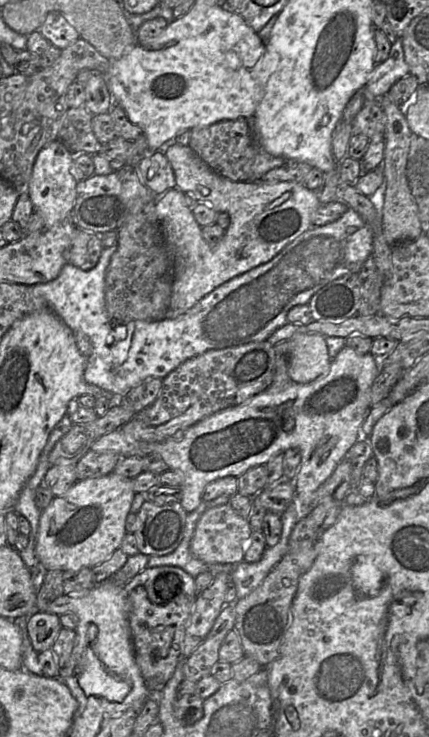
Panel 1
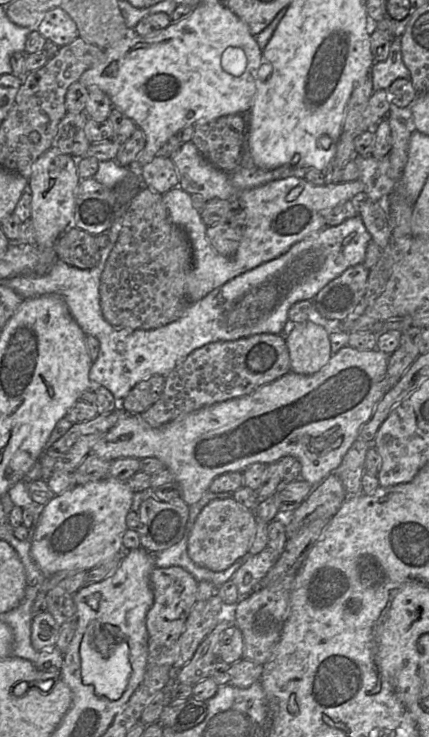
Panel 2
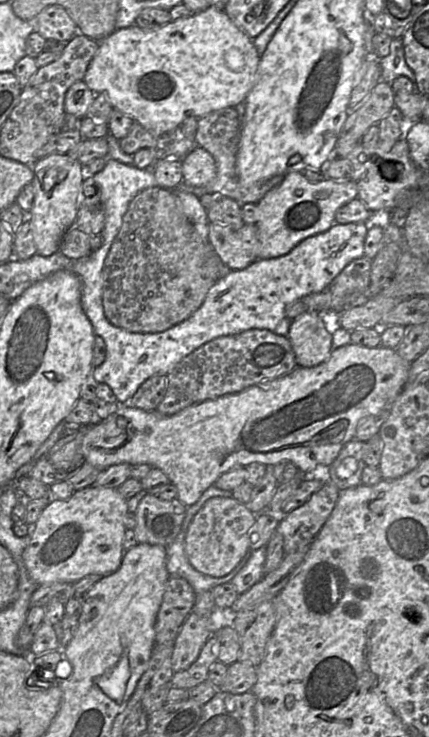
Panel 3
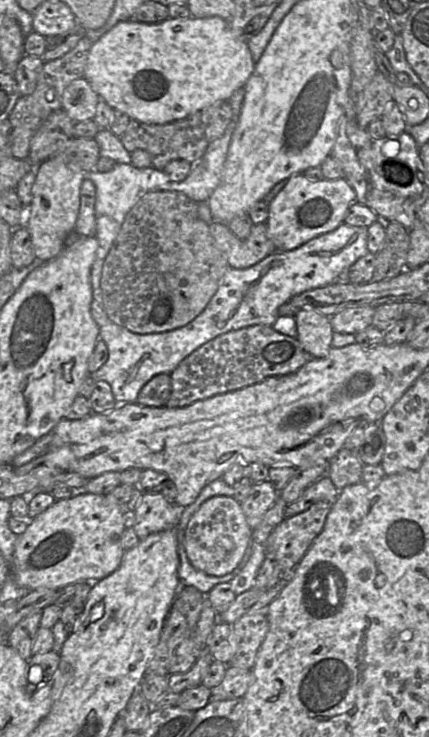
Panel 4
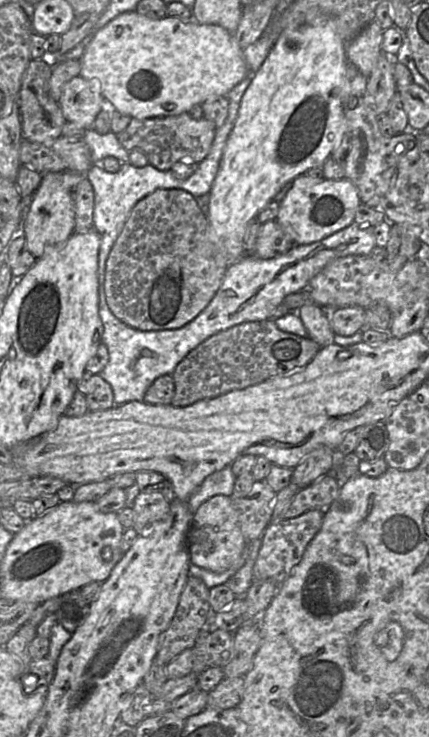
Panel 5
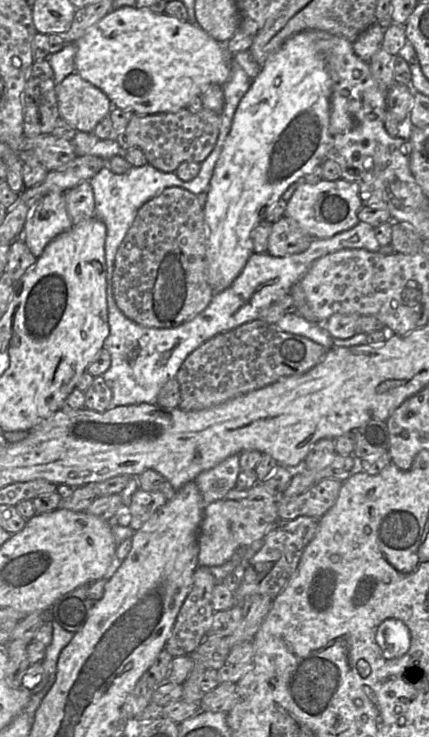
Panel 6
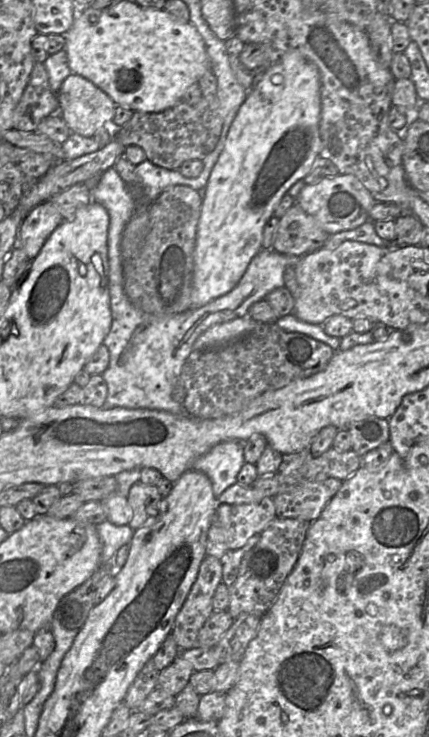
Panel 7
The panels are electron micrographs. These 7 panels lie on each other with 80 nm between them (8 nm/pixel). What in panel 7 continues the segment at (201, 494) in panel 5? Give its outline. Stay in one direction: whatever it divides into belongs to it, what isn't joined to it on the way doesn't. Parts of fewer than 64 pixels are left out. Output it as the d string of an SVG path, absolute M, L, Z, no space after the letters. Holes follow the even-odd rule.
M227 441L215 445L192 464L192 469L202 472L211 481L216 498L237 482L237 475L245 464L243 442Z

